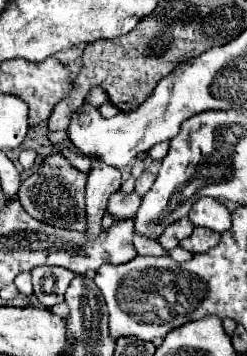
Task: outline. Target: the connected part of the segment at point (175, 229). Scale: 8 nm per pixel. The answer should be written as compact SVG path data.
M181 218L181 220L169 224L169 226L165 228L165 232L163 232L161 236L157 236L157 242L159 242L165 250L171 250L171 248L179 246L179 242L181 242L183 238L187 238L191 232L193 232L193 224L191 224L187 218Z

